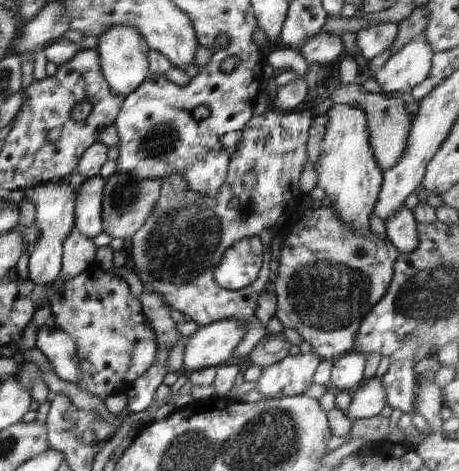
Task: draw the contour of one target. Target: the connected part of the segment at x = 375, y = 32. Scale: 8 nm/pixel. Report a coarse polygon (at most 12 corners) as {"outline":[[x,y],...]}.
{"outline":[[399,23],[356,33],[356,46],[373,59],[392,46]]}

